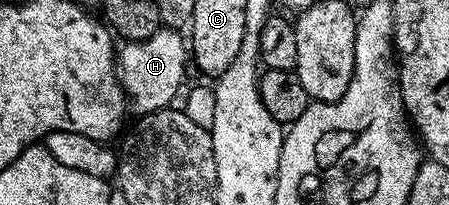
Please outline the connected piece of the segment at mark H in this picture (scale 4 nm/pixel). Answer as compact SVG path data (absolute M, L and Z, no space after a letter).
M161 28L150 39L129 41L118 49L116 68L120 85L126 90L127 100L137 109L137 114L153 113L167 109L173 104L176 92L184 81L184 57L186 61L186 41L174 29Z

